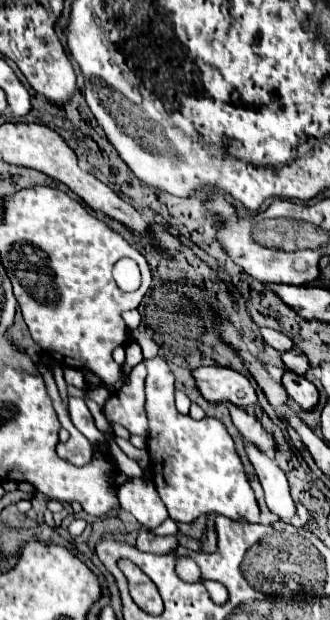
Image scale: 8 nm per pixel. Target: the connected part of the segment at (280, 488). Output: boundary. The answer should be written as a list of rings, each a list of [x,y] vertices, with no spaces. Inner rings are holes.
[[[244,441],[244,443],[246,443],[248,457],[256,469],[256,475],[264,487],[268,509],[282,521],[294,517],[296,505],[292,501],[284,471],[276,465],[276,461],[272,461],[272,457],[268,457],[266,453],[260,453],[260,449],[256,449],[252,443],[248,443],[248,441]]]

